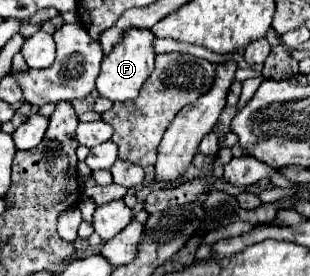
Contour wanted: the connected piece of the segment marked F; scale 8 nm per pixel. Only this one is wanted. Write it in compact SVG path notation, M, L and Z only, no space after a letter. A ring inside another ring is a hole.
M130 28L130 32L124 36L124 40L114 46L110 56L106 56L102 60L100 76L96 80L96 90L100 96L104 96L112 102L124 102L124 100L134 100L140 94L144 82L148 80L148 76L154 68L156 54L152 48L152 40L154 40L154 34L150 30Z

